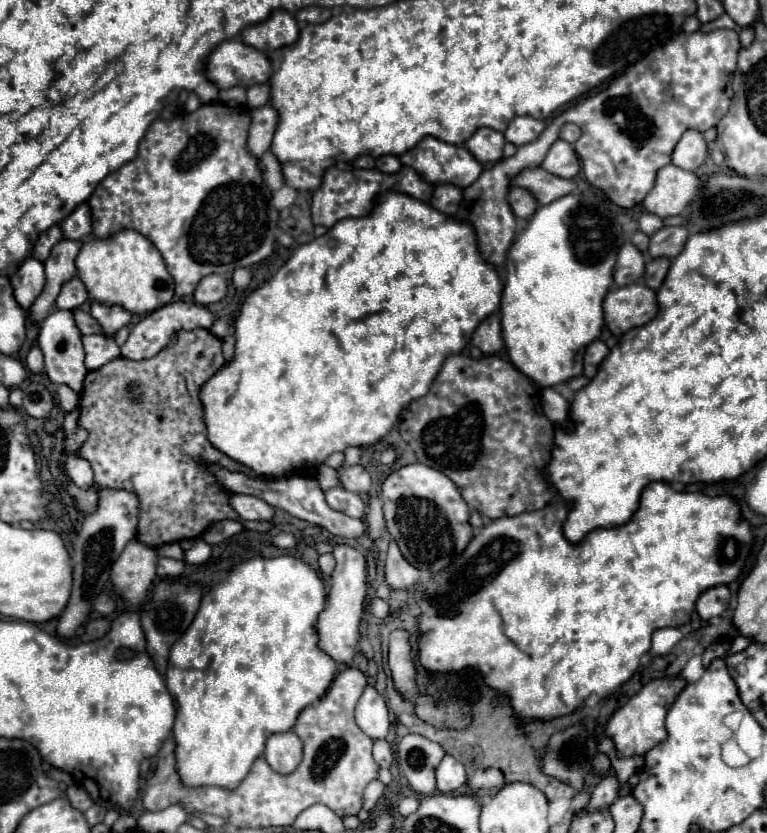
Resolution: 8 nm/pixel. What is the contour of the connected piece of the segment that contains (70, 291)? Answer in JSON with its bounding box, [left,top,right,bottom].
[54,276,88,310]

